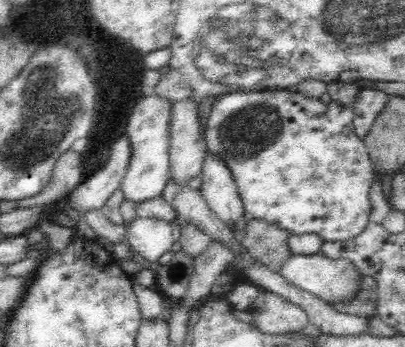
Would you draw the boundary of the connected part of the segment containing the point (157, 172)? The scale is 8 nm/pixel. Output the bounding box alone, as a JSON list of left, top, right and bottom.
[121,93,172,203]

